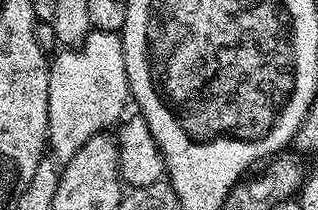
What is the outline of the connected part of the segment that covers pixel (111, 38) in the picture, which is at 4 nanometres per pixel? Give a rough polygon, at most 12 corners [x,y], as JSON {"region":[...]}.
{"region":[[118,33],[53,54],[48,149],[65,163],[131,104]]}

